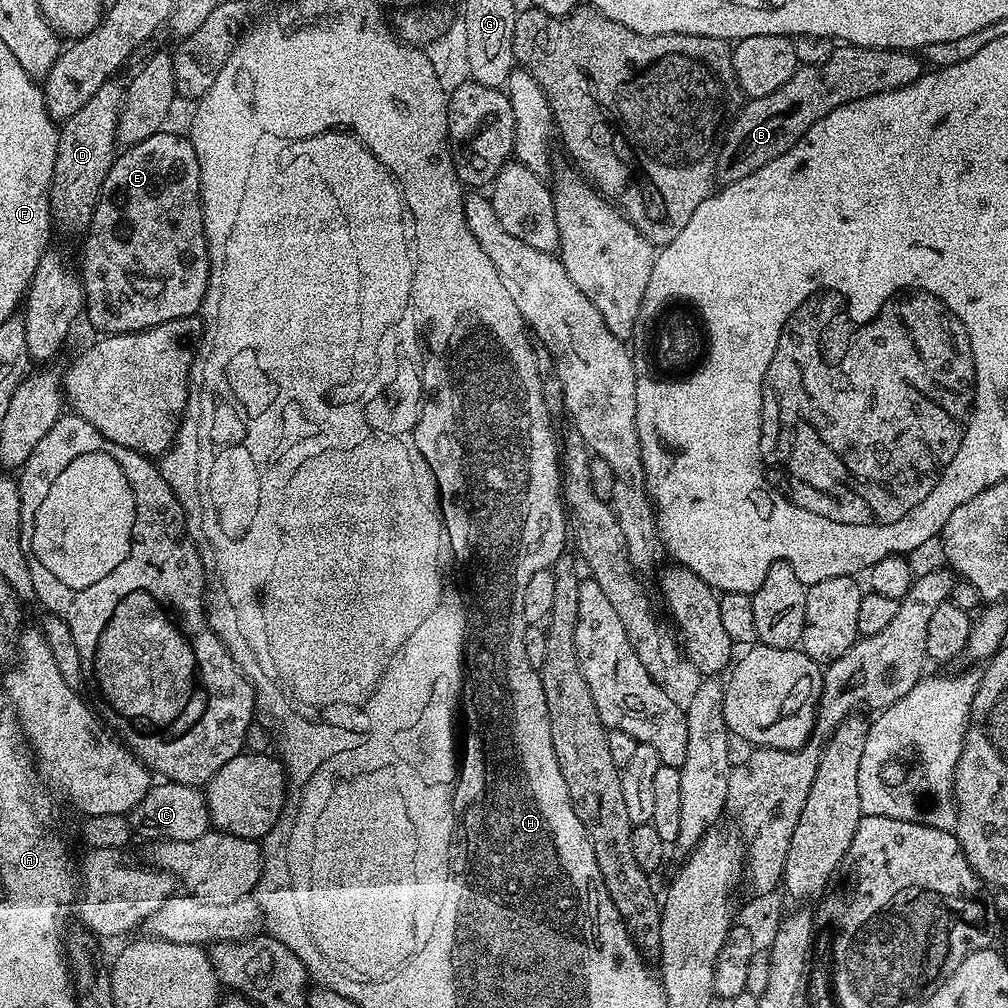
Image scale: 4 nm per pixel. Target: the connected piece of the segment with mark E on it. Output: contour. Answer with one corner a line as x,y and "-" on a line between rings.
161,130
142,142
125,147
117,155
112,164
110,174
106,174
104,185
100,191
100,201
92,215
92,221
87,226
84,240
84,272
82,268
82,283
84,286
84,307
86,320
100,331
100,334
117,336
127,332
141,332
147,328
158,326
162,322
170,322
174,318
186,318
197,315
201,311
206,286
208,285
208,243
204,233
204,215
200,205
200,171
198,170
198,154
194,154
194,146
187,135
179,136
176,132

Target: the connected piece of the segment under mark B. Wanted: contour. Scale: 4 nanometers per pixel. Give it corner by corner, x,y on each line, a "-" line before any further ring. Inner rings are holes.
837,47
836,52
830,54
830,58
826,58
826,62
805,64
797,68
794,78
790,78
790,82
786,82
786,86
778,86
778,90
774,90
774,94
766,94
757,100
749,99
741,107
740,113
728,125
728,131
722,137
720,154
716,157
716,180
721,185
741,180
746,174
766,166
766,162
791,150
808,133
810,126
814,126
814,122
818,122
826,114
830,114
830,110
854,102
858,98
866,98
874,94
898,90
902,86
910,86
919,76
923,76
925,71
925,61
912,50

